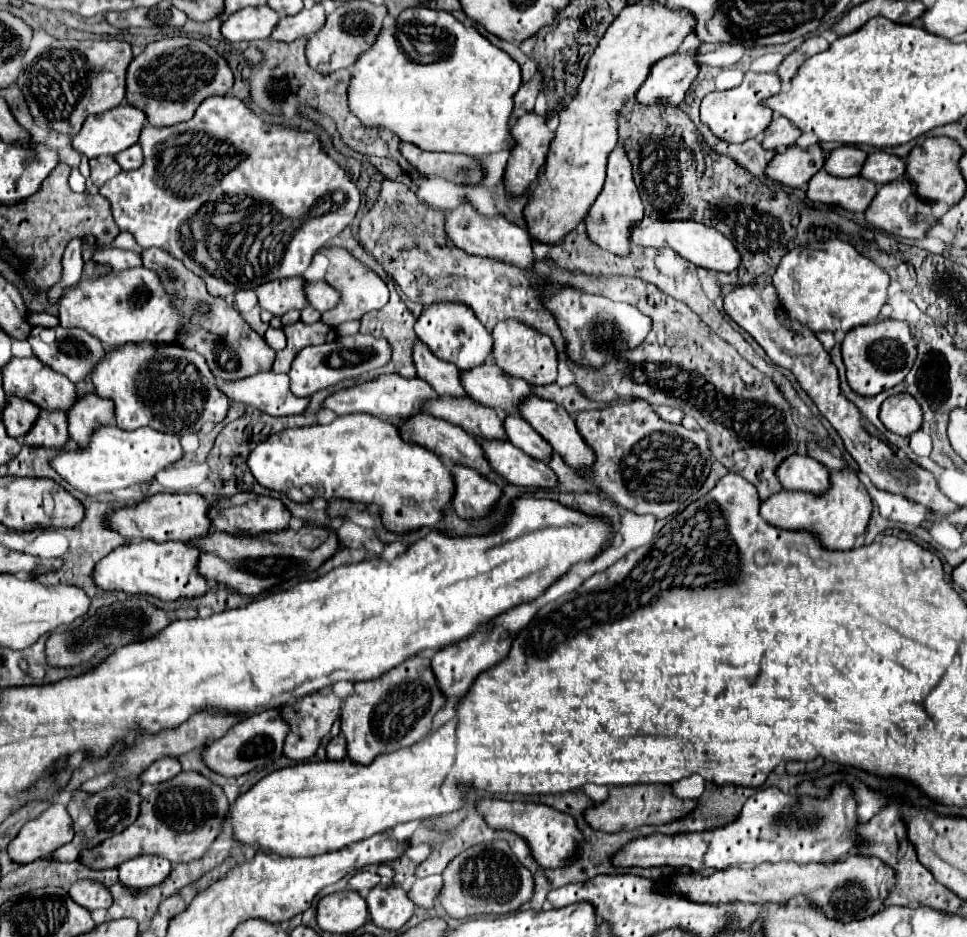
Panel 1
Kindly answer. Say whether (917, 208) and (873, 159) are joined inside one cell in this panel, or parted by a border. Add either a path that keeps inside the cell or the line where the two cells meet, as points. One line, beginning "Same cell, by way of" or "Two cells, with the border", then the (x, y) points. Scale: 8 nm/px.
Two cells, with the border (878, 186), (889, 184), (894, 180), (902, 179), (904, 177)

